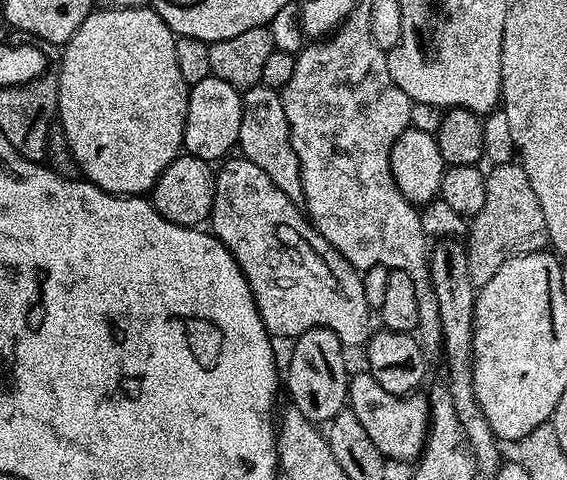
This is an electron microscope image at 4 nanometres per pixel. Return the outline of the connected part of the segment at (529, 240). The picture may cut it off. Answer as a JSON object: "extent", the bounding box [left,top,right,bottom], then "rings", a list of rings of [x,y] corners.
{"extent":[467,163,549,287],"rings":[[[519,163],[492,166],[485,181],[486,202],[467,225],[467,267],[475,287],[485,285],[507,259],[524,253],[540,253],[549,245],[547,219],[543,219],[543,207],[535,199],[535,190],[524,167]]]}

